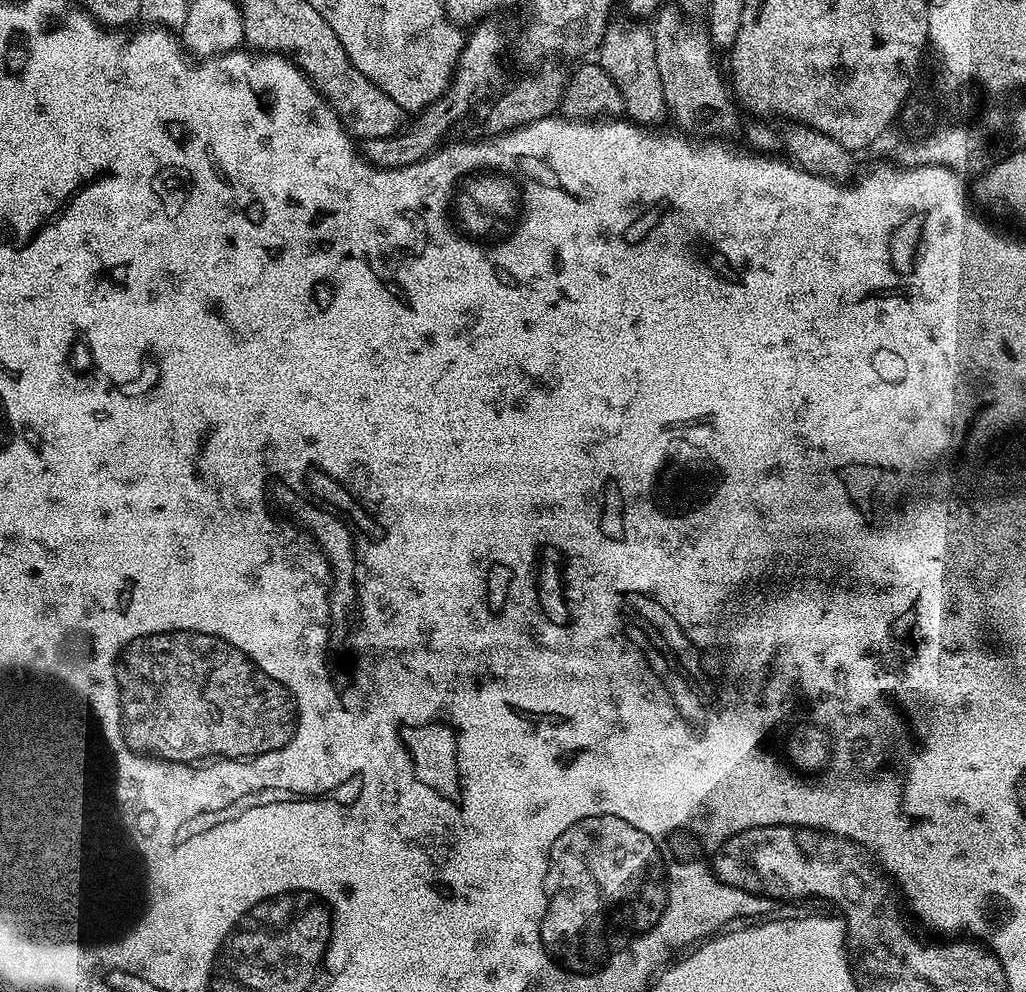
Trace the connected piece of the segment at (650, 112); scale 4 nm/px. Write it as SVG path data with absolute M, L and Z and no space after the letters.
M613 19L604 41L598 49L598 63L605 68L624 99L624 112L631 123L641 126L660 126L669 115L666 94L662 94L662 78L658 78L658 58L654 54L654 38L643 23L631 19Z

